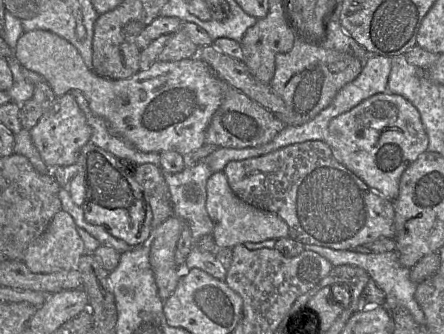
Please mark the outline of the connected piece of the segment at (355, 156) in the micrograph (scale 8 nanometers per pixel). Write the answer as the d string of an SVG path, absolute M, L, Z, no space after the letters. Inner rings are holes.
M375 94L331 120L324 142L337 160L367 186L394 201L403 172L428 149L428 136L418 110L401 95Z

